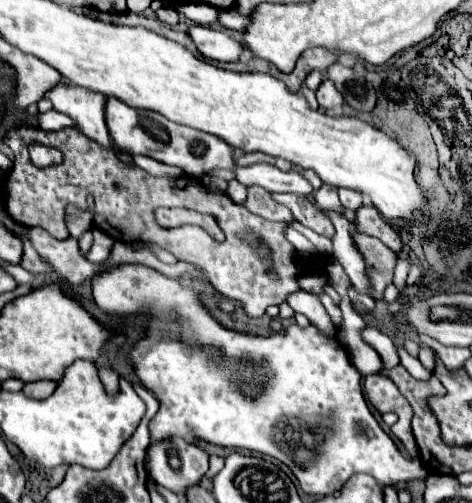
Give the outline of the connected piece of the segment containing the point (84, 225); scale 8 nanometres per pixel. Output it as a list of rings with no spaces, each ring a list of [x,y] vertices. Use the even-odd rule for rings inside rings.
[[[66,206],[66,214],[64,214],[64,222],[66,228],[70,232],[72,238],[80,240],[80,236],[88,230],[92,230],[92,216],[88,212],[78,210],[76,206]]]

